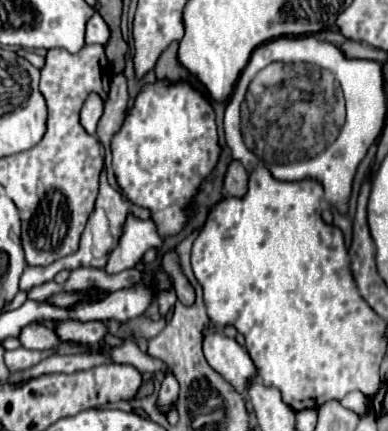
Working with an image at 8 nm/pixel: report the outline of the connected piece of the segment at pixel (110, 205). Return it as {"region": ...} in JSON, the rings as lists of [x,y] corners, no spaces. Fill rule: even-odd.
{"region":[[[105,172],[101,174],[101,188],[99,188],[99,196],[95,202],[97,210],[105,210],[107,220],[109,220],[109,230],[113,234],[113,240],[117,242],[121,238],[123,226],[125,226],[125,218],[129,214],[129,206],[125,202],[125,196],[121,192],[117,192],[109,182]]]}

